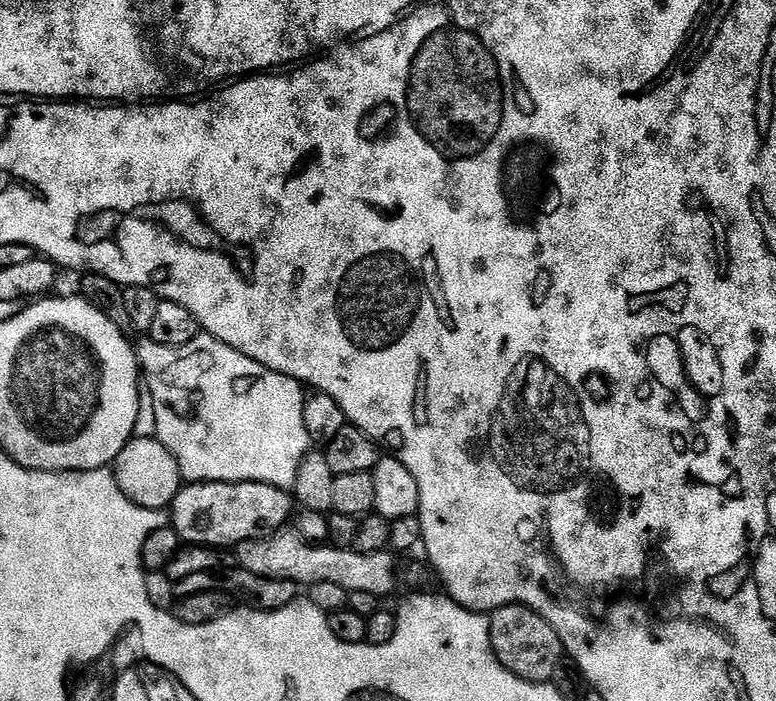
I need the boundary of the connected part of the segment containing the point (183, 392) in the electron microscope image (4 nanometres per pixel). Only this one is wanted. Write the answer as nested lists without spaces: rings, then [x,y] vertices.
[[[201,334],[194,338],[194,342],[186,342],[186,346],[171,348],[162,346],[158,342],[144,338],[141,344],[135,345],[136,359],[142,369],[142,380],[146,385],[146,392],[152,395],[152,412],[154,414],[155,437],[162,442],[164,446],[175,456],[178,462],[180,475],[187,483],[208,483],[210,481],[258,481],[263,484],[272,485],[275,488],[281,488],[284,491],[293,489],[297,480],[298,466],[302,458],[310,450],[311,440],[306,433],[306,426],[302,422],[302,406],[306,395],[305,389],[294,378],[278,374],[258,362],[254,358],[246,358],[246,354],[238,354],[230,346],[226,346],[220,340],[213,336]]]

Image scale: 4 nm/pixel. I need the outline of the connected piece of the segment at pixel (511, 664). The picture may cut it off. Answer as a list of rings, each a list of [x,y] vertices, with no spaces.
[[[507,604],[491,612],[488,625],[490,646],[498,662],[502,662],[502,666],[506,666],[510,674],[531,684],[546,684],[551,681],[566,653],[564,643],[558,638],[554,626],[546,622],[546,618],[542,618],[525,604]]]

